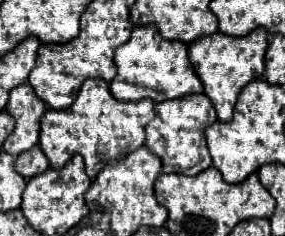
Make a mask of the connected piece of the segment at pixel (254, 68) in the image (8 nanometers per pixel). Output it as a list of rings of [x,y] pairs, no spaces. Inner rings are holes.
[[[253,31],[245,39],[227,37],[221,33],[207,35],[205,39],[197,39],[197,43],[189,45],[189,61],[193,65],[193,71],[203,83],[203,93],[211,99],[217,119],[221,123],[229,121],[233,117],[233,109],[237,103],[237,97],[241,89],[263,75],[265,71],[265,49],[267,49],[267,31]]]

